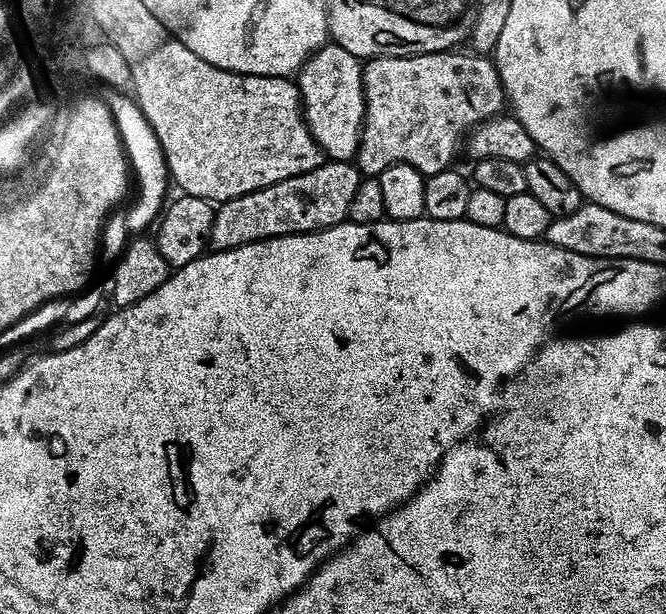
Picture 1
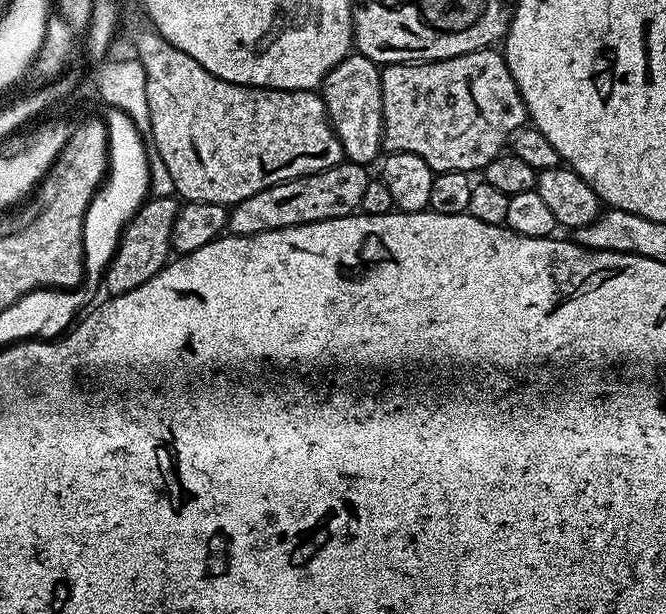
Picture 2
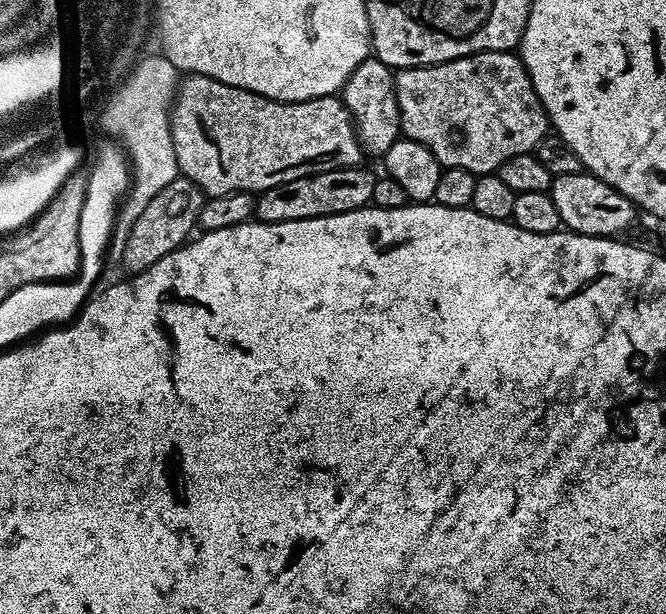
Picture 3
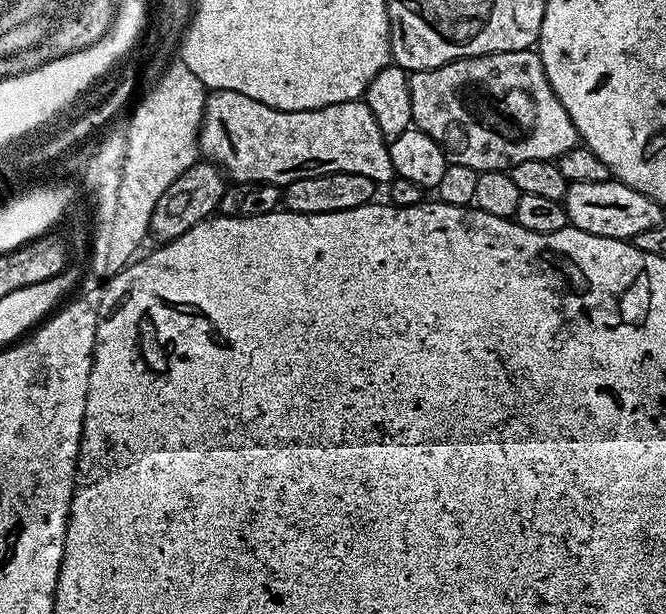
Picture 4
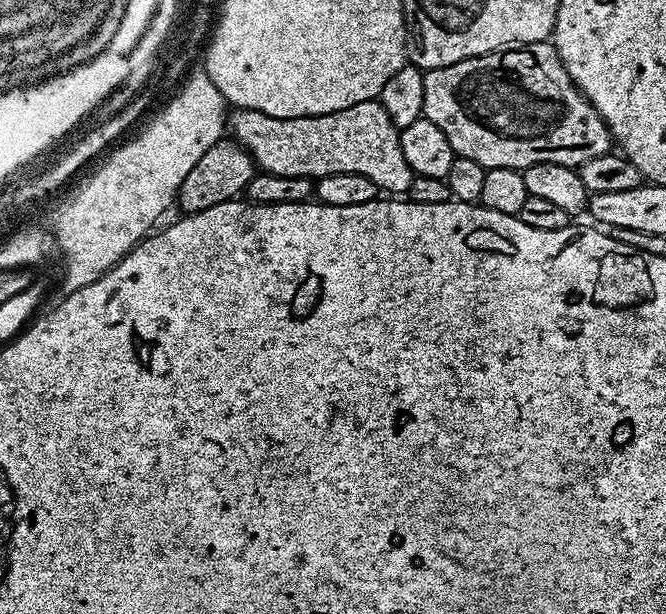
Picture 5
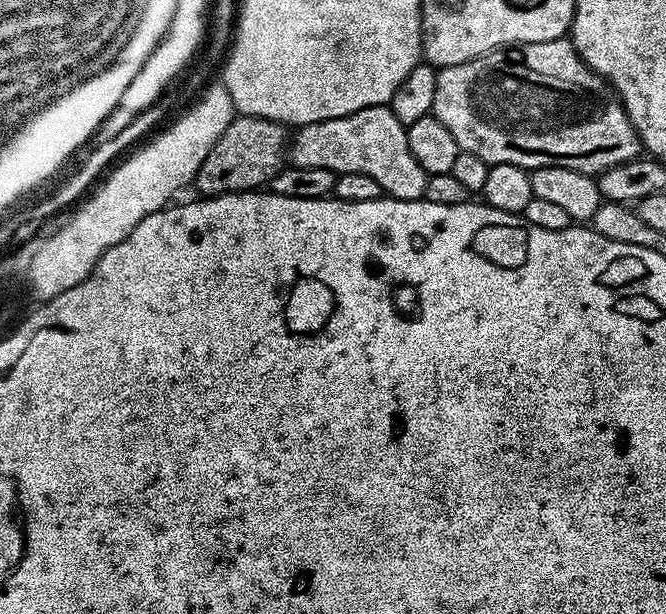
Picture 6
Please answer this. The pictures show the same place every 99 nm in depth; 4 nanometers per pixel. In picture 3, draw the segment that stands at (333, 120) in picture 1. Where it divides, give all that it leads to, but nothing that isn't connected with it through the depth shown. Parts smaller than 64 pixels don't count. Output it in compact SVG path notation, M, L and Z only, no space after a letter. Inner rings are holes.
M369 58L350 74L342 89L342 99L352 120L356 123L356 137L360 139L361 149L376 158L383 158L386 150L401 139L398 98L396 97L396 77L393 69L381 60Z

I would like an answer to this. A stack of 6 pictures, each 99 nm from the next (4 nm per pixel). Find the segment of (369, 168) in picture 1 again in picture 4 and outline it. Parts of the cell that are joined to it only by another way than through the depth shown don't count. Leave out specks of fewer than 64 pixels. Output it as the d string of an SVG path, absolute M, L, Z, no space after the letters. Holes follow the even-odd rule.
M539 51L467 56L437 68L411 73L408 85L413 125L438 142L449 164L470 166L470 170L478 173L502 172L518 162L530 162L530 158L556 160L566 150L577 147L576 127L546 78Z

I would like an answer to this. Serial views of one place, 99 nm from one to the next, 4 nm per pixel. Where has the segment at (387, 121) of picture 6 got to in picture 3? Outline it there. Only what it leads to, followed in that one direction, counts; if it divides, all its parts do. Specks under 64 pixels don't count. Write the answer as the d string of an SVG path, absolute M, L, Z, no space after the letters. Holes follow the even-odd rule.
M191 74L183 77L172 106L172 137L174 138L174 152L178 158L180 175L187 178L190 182L194 182L204 191L205 197L208 198L221 196L222 194L230 194L231 192L259 194L265 192L267 188L278 186L282 182L294 182L294 178L306 178L307 176L322 174L323 172L338 170L339 168L357 167L357 165L361 163L360 156L362 157L360 139L356 137L356 123L352 120L348 108L339 95L303 100L297 104L283 104L280 100L271 100L265 96L254 94L250 90L226 86L214 78L194 76Z

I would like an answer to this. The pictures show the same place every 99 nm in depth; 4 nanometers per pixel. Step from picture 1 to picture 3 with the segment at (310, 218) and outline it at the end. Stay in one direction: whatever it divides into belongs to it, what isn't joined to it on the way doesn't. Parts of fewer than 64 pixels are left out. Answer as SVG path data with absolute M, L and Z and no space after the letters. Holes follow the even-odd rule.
M364 166L339 168L306 178L294 178L294 182L282 182L278 186L267 188L265 192L259 193L255 199L254 216L257 221L277 224L278 222L353 212L372 204L376 179L378 179L377 173L367 172Z

